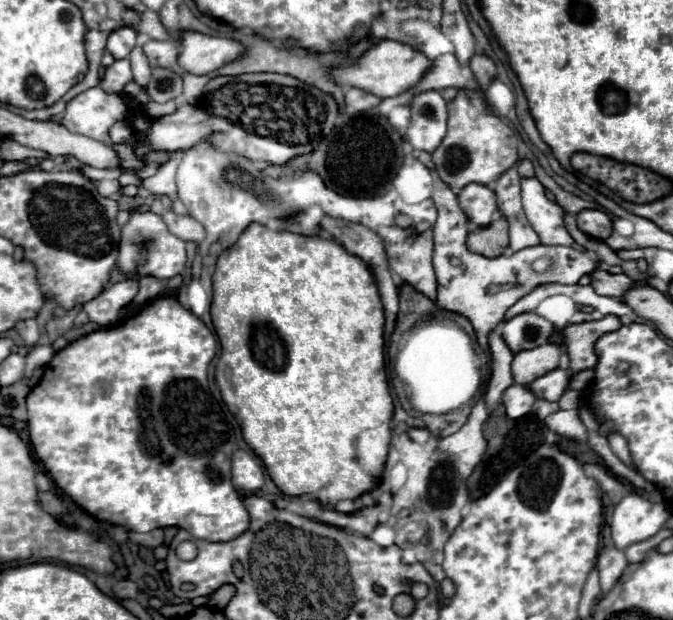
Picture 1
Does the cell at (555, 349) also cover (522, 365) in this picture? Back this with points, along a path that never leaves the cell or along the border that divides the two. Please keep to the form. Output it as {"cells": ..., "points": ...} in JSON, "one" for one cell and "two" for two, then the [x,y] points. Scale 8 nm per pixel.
{"cells":"one","points":[[537,355]]}

